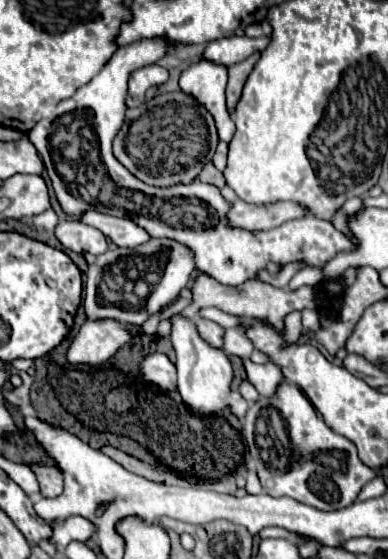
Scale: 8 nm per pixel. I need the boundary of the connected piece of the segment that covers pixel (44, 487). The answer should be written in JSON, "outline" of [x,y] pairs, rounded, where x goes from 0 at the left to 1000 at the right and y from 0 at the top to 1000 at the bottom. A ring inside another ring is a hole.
{"outline":[[[80,834],[101,859],[101,884],[116,891],[142,891],[165,877],[165,859],[157,843],[142,834]]]}

